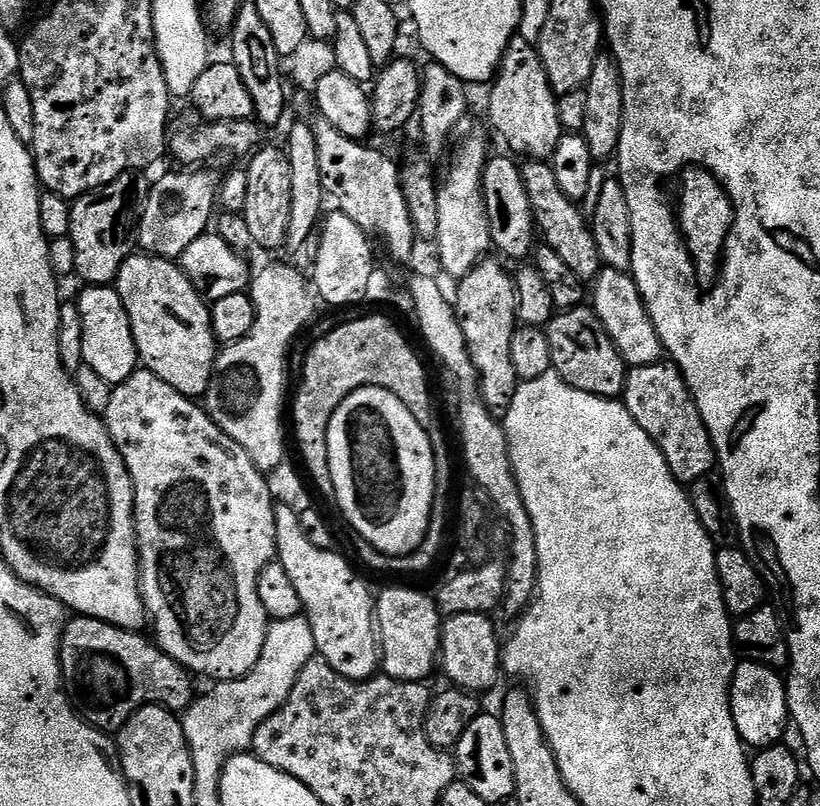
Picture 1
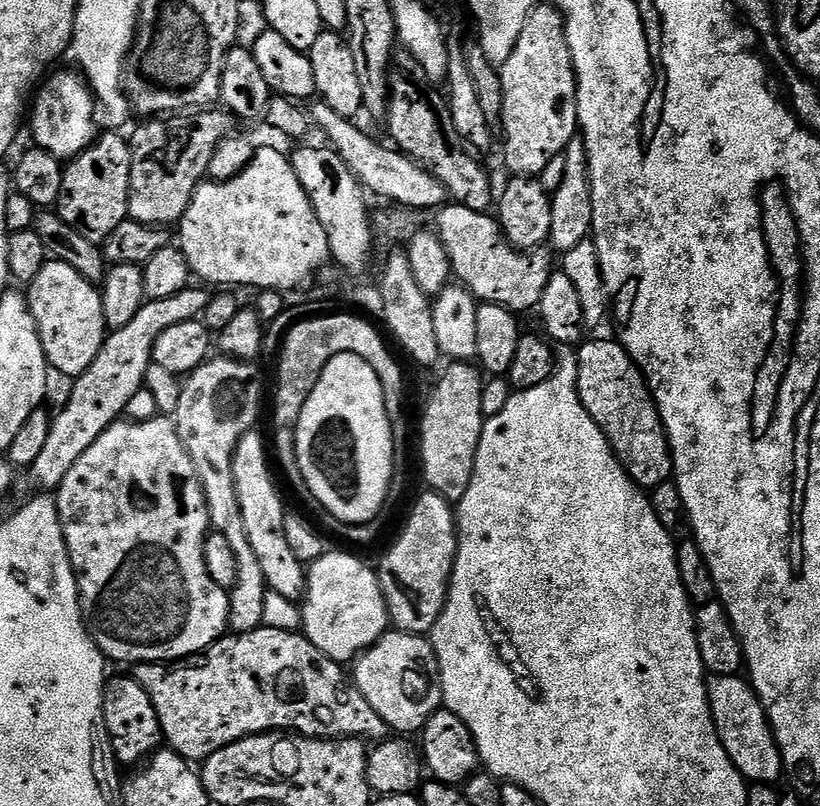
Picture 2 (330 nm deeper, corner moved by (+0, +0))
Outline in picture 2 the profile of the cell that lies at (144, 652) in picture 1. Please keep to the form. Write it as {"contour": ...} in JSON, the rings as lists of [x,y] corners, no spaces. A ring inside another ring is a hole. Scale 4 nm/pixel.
{"contour":[[[258,627],[249,632],[239,634],[225,634],[211,644],[205,652],[199,653],[187,662],[168,663],[161,662],[158,664],[138,664],[134,668],[134,679],[150,694],[150,702],[154,702],[154,710],[158,714],[158,722],[162,733],[162,740],[171,751],[177,752],[183,760],[189,762],[203,762],[207,760],[210,754],[230,746],[247,736],[254,736],[261,732],[284,732],[291,730],[298,736],[312,736],[315,740],[338,740],[341,738],[359,738],[365,742],[379,742],[389,735],[390,729],[388,723],[379,716],[366,702],[366,698],[356,688],[355,683],[344,673],[345,665],[338,660],[331,660],[314,642],[310,642],[307,636],[300,632],[291,632],[290,630],[278,630],[277,628]]]}

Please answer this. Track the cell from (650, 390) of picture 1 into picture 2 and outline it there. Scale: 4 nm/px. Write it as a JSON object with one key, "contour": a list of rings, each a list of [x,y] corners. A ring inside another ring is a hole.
{"contour":[[[585,339],[579,345],[578,351],[575,353],[576,389],[580,395],[582,406],[586,406],[590,418],[594,418],[594,422],[598,422],[598,426],[606,434],[608,441],[612,443],[612,450],[620,460],[620,465],[627,470],[630,479],[639,488],[651,490],[651,488],[656,488],[659,484],[666,483],[667,480],[669,483],[673,479],[672,450],[668,447],[668,436],[664,433],[660,412],[656,409],[656,403],[652,401],[652,392],[644,381],[643,372],[630,358],[628,351],[620,345],[619,339],[611,339]]]}

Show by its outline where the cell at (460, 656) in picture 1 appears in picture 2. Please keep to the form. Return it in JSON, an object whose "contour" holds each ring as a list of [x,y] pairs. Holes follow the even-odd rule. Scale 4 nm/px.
{"contour":[[[389,630],[385,632],[377,644],[370,646],[360,653],[354,661],[354,683],[356,688],[374,706],[374,710],[386,723],[389,729],[396,734],[408,734],[404,732],[419,733],[425,721],[430,719],[437,709],[441,707],[440,698],[440,671],[436,661],[436,652],[432,648],[431,639],[424,636],[415,636],[413,632],[401,632]]]}

